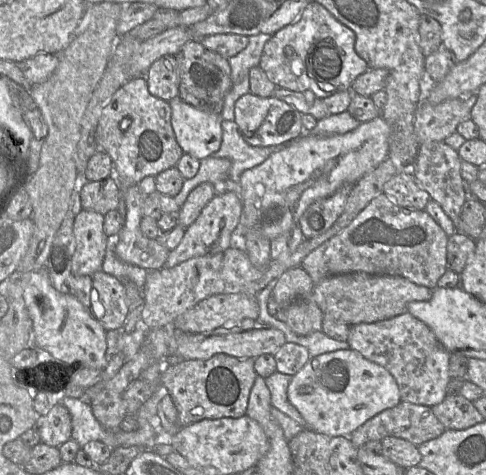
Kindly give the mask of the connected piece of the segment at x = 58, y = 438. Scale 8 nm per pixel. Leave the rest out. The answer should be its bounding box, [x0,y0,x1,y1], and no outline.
[35,403,71,448]

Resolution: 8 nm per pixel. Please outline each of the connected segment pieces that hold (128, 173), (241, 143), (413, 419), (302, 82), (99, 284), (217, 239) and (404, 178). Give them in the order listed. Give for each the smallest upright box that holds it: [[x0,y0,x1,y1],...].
[[97,77,184,229],[211,120,285,179],[347,401,445,448],[259,1,367,99],[92,270,129,330],[164,191,242,268],[383,170,430,210]]

